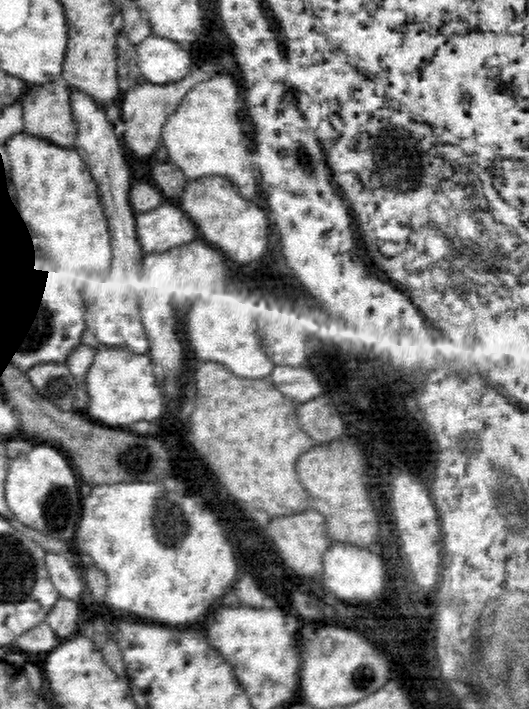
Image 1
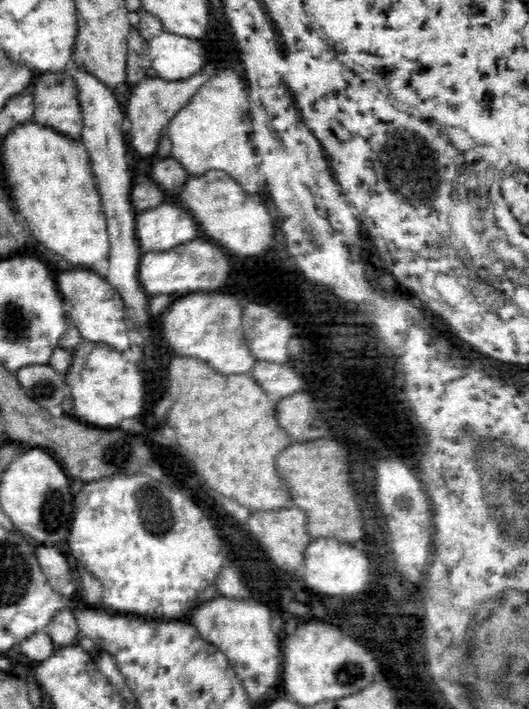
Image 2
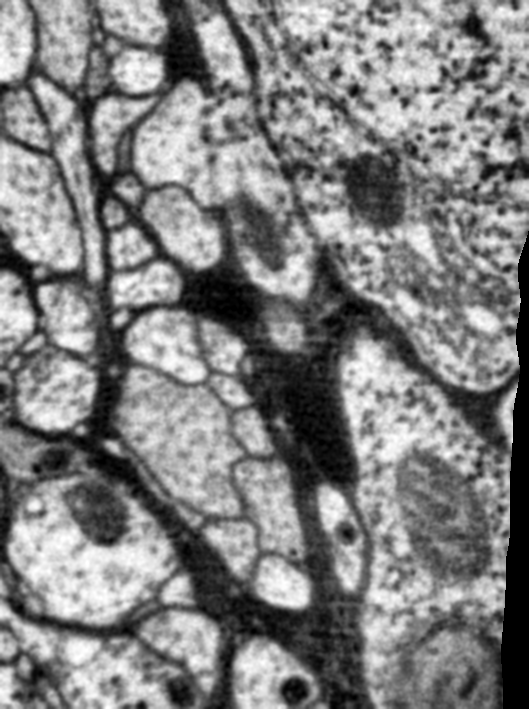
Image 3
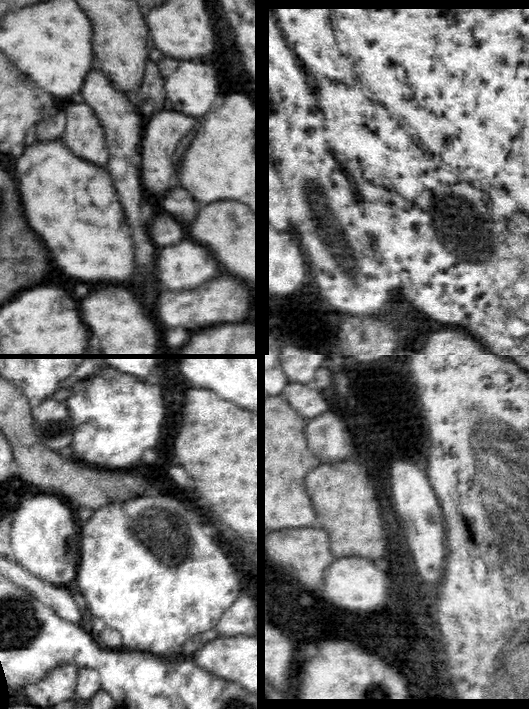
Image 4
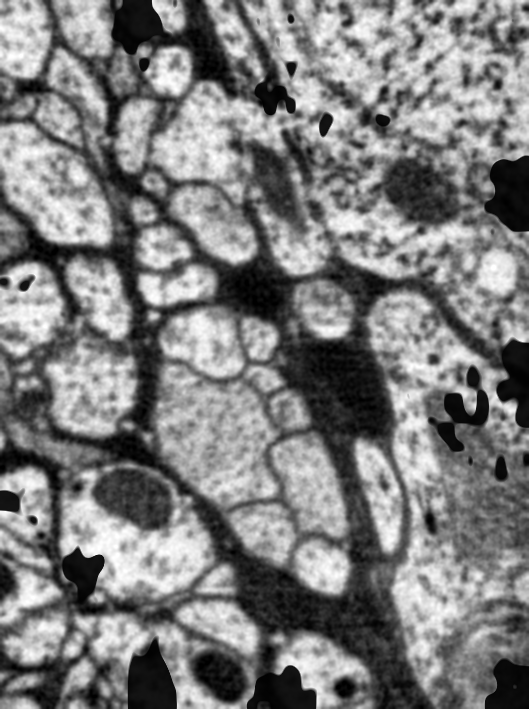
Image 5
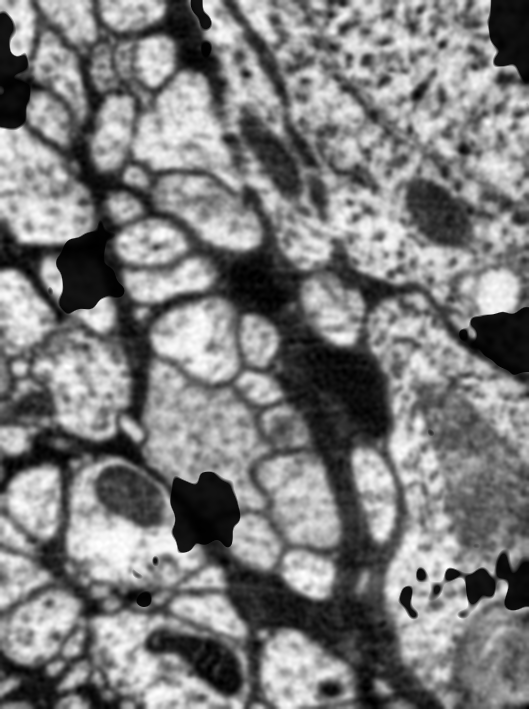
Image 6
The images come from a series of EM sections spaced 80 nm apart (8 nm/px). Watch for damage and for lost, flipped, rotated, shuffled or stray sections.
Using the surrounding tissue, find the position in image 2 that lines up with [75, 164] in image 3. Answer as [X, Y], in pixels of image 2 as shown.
[105, 148]

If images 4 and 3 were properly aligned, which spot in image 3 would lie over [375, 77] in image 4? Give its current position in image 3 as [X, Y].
[305, 54]

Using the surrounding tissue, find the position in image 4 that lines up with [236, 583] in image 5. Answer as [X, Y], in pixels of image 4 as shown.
[252, 620]

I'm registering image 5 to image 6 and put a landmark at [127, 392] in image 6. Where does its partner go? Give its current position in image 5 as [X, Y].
[130, 393]

